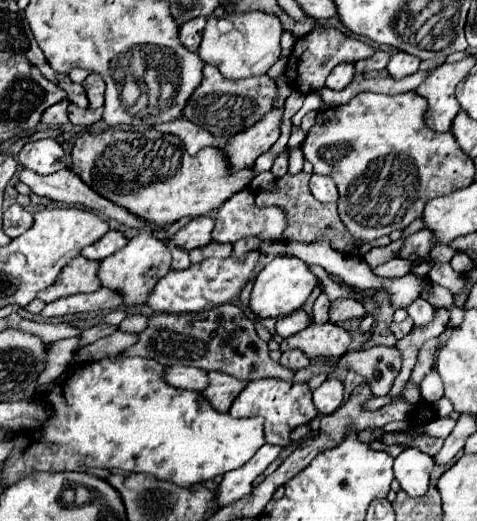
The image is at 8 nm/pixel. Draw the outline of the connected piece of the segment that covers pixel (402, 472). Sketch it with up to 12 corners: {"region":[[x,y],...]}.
{"region":[[407,448],[395,458],[395,478],[409,496],[427,492],[429,454]]}

